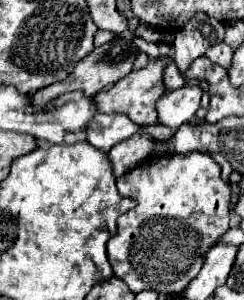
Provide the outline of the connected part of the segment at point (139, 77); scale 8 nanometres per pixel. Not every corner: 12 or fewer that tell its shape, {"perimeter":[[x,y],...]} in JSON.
{"perimeter":[[150,60],[110,90],[98,92],[96,112],[120,112],[154,124],[168,60]]}

